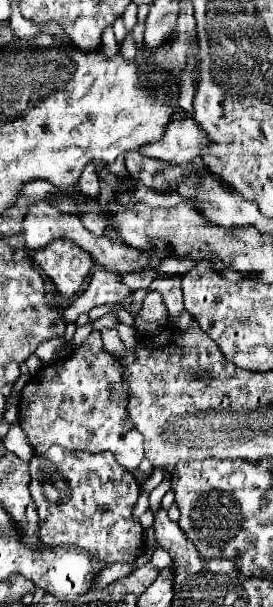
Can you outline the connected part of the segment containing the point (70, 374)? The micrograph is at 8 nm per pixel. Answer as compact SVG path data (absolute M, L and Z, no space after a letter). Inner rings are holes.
M93 331L69 357L43 365L29 381L29 385L23 387L21 399L19 399L19 423L23 431L29 437L29 443L35 451L45 451L49 445L57 443L69 451L81 449L89 453L101 453L111 451L115 459L127 467L129 471L135 471L143 459L143 437L129 421L127 405L127 385L121 381L121 365L113 361L113 355L103 349L101 333Z

